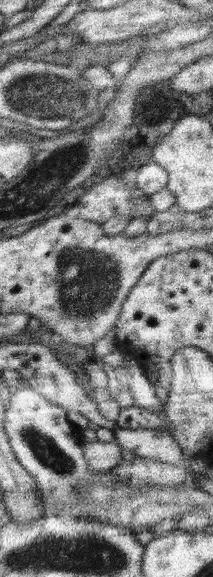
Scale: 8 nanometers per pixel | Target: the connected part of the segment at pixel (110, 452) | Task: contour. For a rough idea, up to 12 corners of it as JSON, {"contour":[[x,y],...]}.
{"contour":[[114,442],[83,445],[83,458],[95,473],[111,471],[123,460]]}

